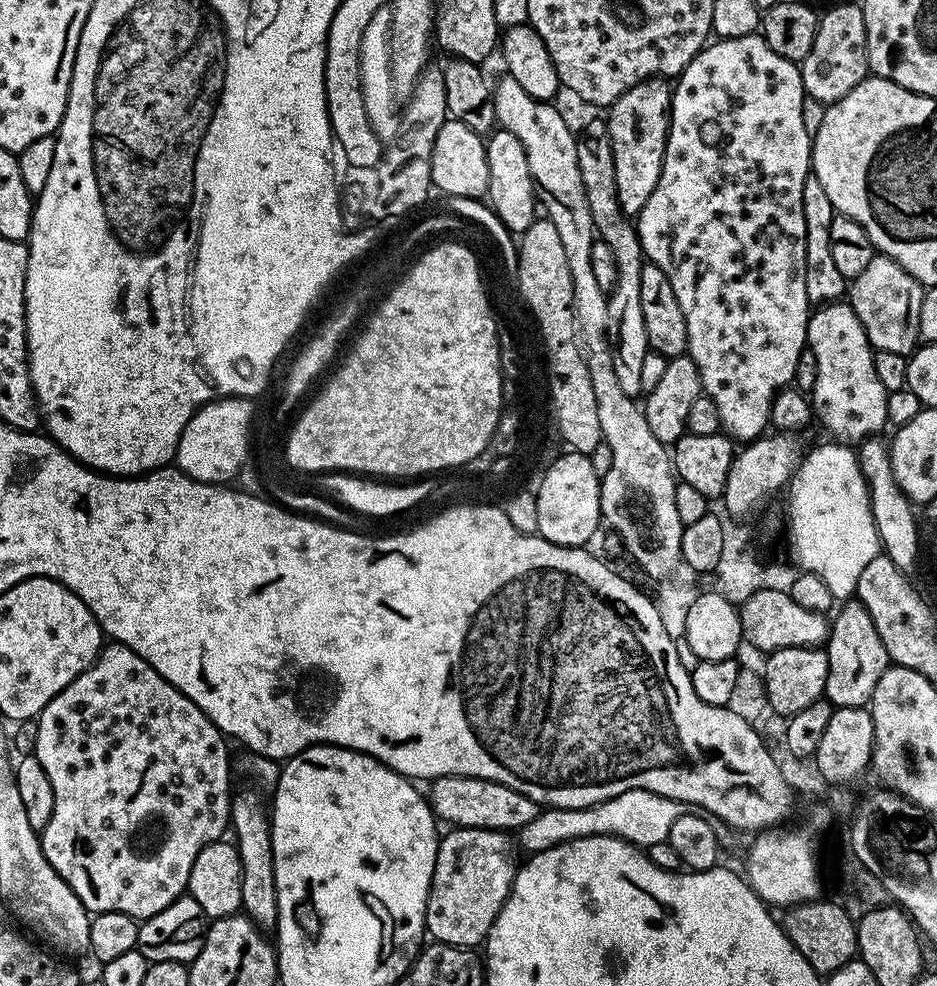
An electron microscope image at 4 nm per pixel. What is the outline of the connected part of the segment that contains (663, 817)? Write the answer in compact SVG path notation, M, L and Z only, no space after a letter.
M645 788L626 790L612 800L604 800L601 804L592 804L589 808L545 807L534 818L534 822L530 822L518 830L518 848L521 853L531 854L550 850L550 846L574 838L618 836L626 843L635 844L646 850L654 842L668 839L670 826L674 826L674 822L678 822L678 818L685 810L685 805L681 804L679 800L659 796L648 792Z

